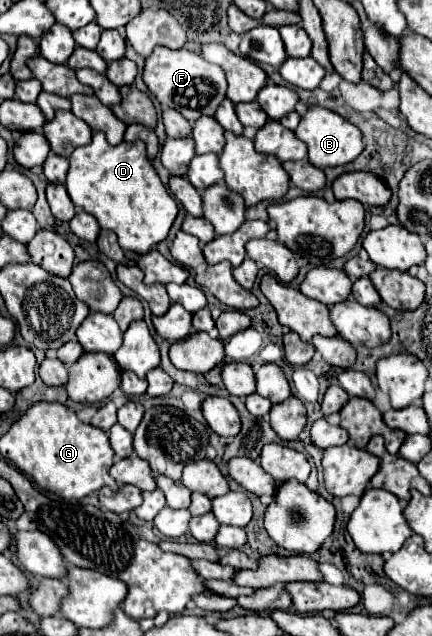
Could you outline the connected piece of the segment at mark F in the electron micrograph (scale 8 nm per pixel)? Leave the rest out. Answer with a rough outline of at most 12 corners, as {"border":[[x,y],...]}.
{"border":[[157,46],[143,82],[191,124],[225,100],[221,66]]}

